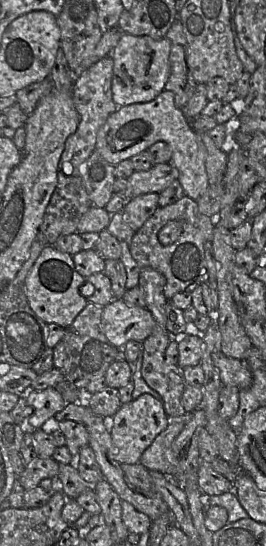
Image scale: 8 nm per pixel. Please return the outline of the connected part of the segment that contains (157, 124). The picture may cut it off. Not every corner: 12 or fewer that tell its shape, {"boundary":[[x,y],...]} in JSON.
{"boundary":[[164,89],[119,107],[99,129],[108,163],[170,146],[184,194],[209,187],[199,133]]}

